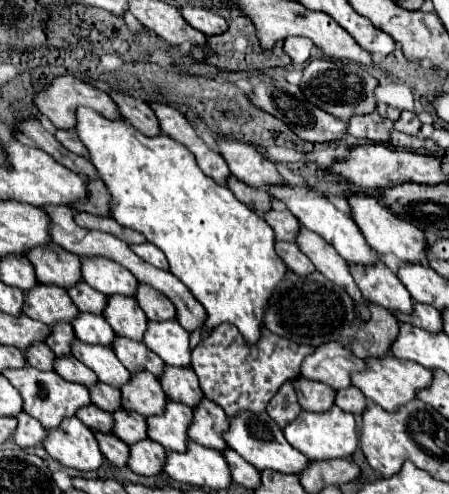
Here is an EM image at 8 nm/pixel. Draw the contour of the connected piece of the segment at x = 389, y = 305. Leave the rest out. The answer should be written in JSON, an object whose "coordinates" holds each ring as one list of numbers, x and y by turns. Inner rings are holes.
{"coordinates":[[382,262,376,266,370,266,370,268,350,266,350,272,354,276,354,282,362,290,362,296,366,302,378,304,392,314,414,312,414,302,406,290,406,286]]}

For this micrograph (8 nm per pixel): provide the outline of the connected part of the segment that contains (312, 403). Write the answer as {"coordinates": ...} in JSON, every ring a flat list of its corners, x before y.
{"coordinates":[[296,378,294,388,298,392,298,402,308,412,326,412,330,406,334,406,336,392,320,382,312,382,306,378]]}

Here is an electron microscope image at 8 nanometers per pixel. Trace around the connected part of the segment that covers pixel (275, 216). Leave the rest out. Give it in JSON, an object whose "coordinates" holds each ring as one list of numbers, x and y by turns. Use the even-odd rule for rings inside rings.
{"coordinates":[[270,210,264,214,264,220,272,226,276,240,294,242,298,232,300,232,298,218,290,210]]}

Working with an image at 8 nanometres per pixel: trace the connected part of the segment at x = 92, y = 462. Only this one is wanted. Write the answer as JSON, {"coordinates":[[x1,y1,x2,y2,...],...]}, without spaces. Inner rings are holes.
{"coordinates":[[78,418,64,420,60,428,48,430,44,448,62,466,80,472,92,472,104,464,104,456,98,448,98,440,94,432,88,426,84,426],[64,438,70,440,64,442]]}

